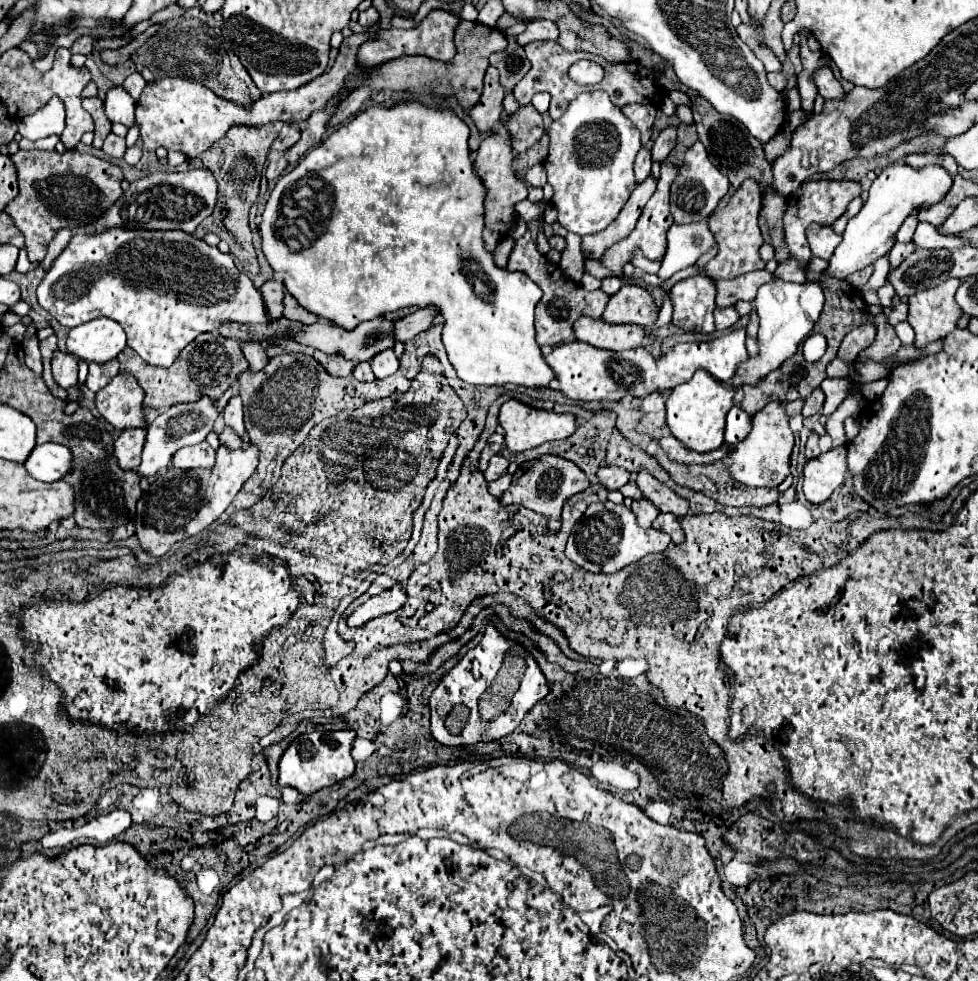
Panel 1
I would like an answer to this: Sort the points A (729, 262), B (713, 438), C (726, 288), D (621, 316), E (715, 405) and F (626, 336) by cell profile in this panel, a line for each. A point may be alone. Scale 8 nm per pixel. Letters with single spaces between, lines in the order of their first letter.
A
B E
C
D
F

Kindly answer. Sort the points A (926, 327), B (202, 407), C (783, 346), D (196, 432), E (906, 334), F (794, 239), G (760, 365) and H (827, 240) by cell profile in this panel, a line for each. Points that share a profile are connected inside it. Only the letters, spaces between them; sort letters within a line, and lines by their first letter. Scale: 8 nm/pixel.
A
B D
C G
E
F
H

